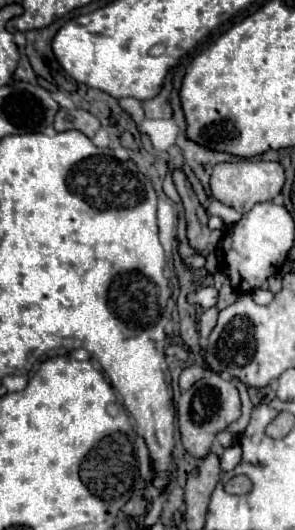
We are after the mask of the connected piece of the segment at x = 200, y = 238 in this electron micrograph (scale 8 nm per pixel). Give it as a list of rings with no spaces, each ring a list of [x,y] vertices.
[[[175,168],[173,170],[173,184],[183,200],[183,206],[185,206],[185,218],[187,218],[187,238],[189,238],[189,244],[193,248],[197,248],[199,254],[207,256],[211,252],[215,252],[219,240],[223,238],[223,230],[211,230],[207,226],[207,220],[209,220],[209,214],[207,210],[201,206],[195,190],[191,188],[191,182],[187,180],[185,172]]]

